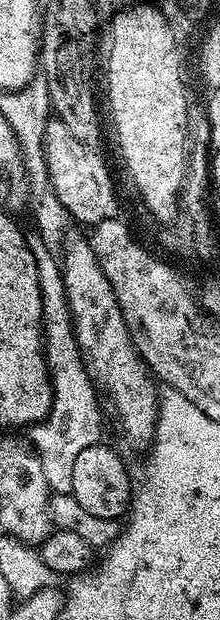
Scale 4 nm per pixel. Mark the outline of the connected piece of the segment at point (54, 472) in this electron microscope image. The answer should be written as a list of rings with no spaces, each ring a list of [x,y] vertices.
[[[36,230],[26,231],[25,241],[31,250],[31,254],[35,254],[35,266],[39,270],[39,278],[41,279],[41,296],[45,299],[43,347],[45,359],[49,362],[49,379],[53,382],[53,405],[45,421],[32,425],[33,440],[31,439],[31,444],[37,457],[41,459],[43,474],[47,474],[50,493],[72,493],[71,470],[75,466],[76,456],[83,450],[87,450],[87,446],[102,443],[103,440],[103,436],[101,436],[101,406],[97,402],[99,394],[95,389],[93,380],[89,377],[89,372],[85,369],[85,363],[81,359],[81,351],[78,349],[77,340],[74,338],[73,321],[69,317],[69,303],[65,301],[65,283],[61,278],[61,265],[58,257],[55,255],[54,249],[49,248],[43,242],[43,238]]]

